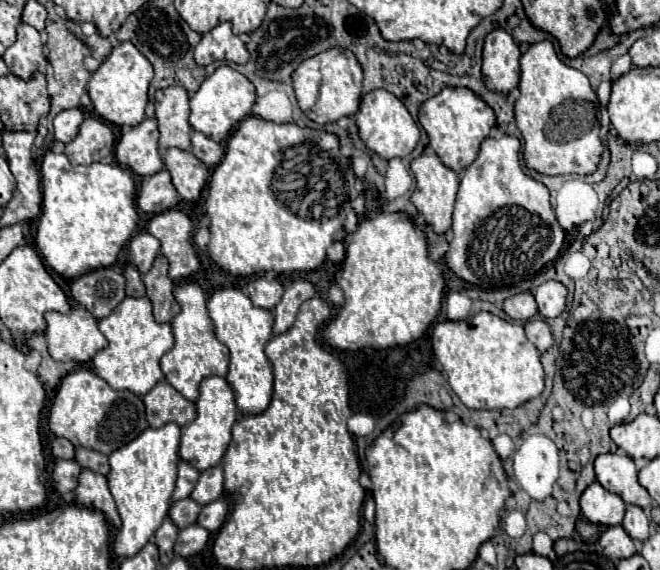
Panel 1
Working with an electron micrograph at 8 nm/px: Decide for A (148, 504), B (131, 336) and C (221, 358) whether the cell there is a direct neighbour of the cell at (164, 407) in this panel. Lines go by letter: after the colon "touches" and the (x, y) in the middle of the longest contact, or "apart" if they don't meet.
A: touches (165, 424)
B: touches (153, 387)
C: touches (179, 391)

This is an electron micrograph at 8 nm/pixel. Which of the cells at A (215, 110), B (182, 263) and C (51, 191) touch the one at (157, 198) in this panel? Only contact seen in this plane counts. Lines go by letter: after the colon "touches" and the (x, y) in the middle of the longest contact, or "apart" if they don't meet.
A: apart
B: touches (163, 211)
C: touches (136, 200)

